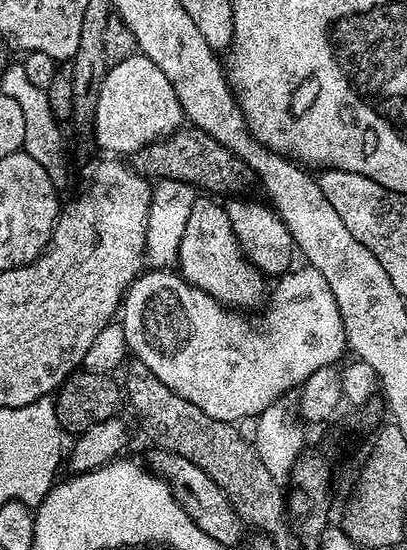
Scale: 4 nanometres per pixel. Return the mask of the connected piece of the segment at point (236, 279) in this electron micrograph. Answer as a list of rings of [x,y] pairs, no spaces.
[[[198,199],[191,207],[191,219],[187,219],[187,231],[179,243],[179,255],[176,268],[182,277],[196,289],[202,289],[207,295],[211,295],[222,305],[234,311],[249,311],[245,309],[260,310],[267,301],[267,278],[260,273],[254,265],[245,258],[245,250],[237,242],[237,237],[231,227],[231,219],[227,219],[227,211],[222,202],[217,199]]]

